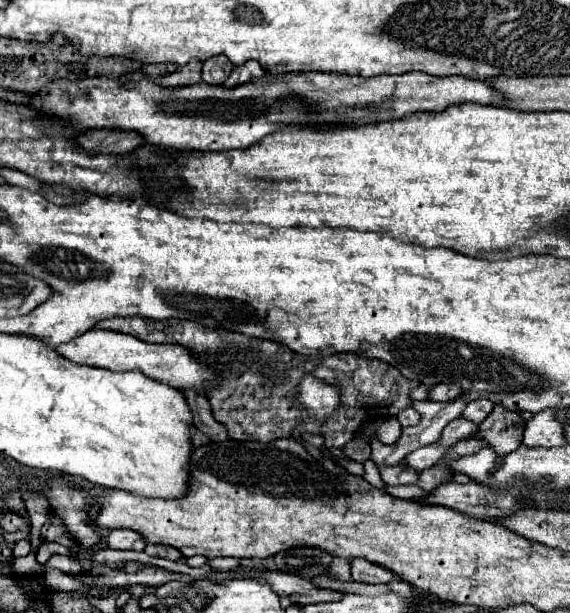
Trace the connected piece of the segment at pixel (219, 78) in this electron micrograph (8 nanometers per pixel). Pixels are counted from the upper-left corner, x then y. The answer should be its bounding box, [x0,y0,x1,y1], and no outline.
[202,55,234,85]

